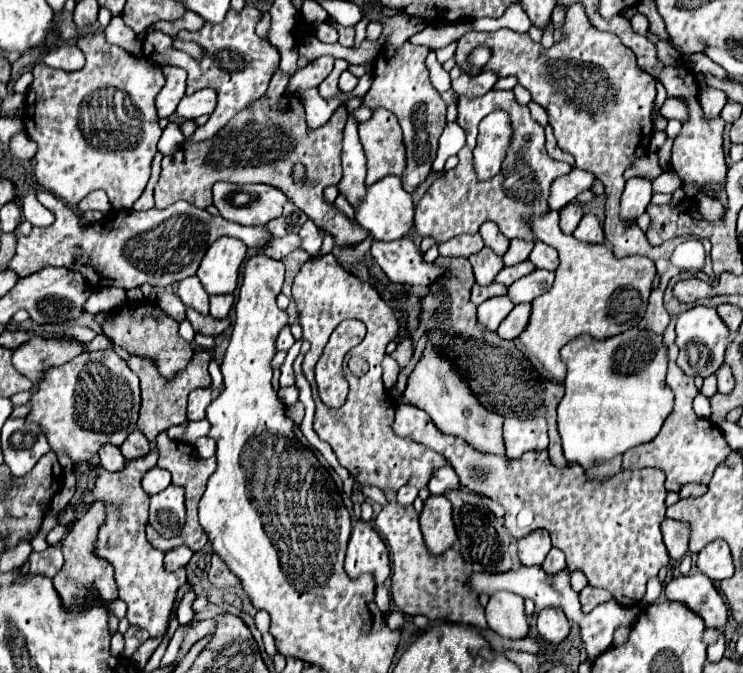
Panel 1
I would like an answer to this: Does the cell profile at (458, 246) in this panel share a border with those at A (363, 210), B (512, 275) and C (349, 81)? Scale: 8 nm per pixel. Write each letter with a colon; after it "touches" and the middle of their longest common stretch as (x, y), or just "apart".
A: apart
B: apart
C: apart

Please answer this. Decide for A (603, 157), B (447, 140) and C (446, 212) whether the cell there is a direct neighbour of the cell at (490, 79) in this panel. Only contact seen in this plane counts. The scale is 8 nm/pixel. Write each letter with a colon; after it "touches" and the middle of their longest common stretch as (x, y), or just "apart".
A: touches (493, 70)
B: apart
C: touches (476, 95)

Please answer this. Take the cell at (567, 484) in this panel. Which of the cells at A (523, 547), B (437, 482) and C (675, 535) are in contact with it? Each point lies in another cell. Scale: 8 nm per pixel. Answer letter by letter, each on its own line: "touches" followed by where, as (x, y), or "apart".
A: touches (537, 530)
B: touches (455, 473)
C: touches (663, 540)

